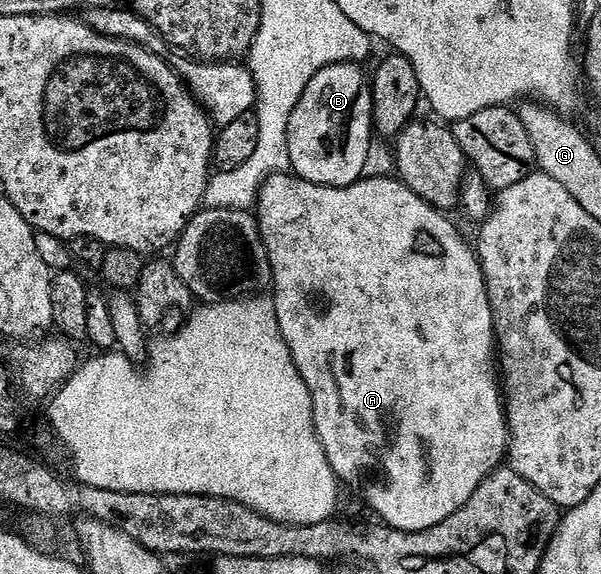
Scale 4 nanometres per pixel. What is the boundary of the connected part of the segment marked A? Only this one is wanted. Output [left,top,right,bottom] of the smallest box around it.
[256,173,510,531]

